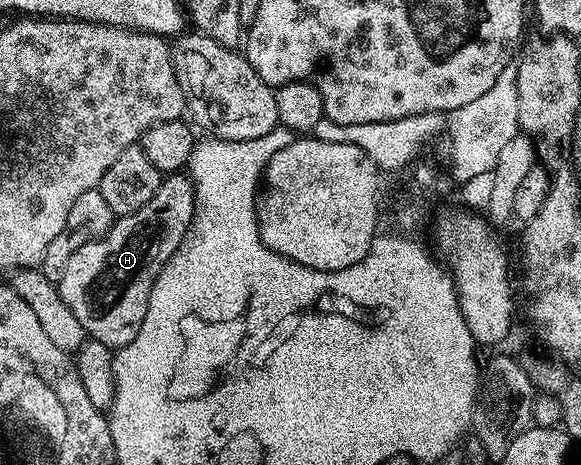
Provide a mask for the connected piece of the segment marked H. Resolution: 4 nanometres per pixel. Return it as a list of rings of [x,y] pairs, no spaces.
[[[183,172],[165,176],[161,180],[159,191],[154,195],[154,199],[150,199],[150,203],[146,203],[146,207],[142,207],[134,215],[116,217],[106,235],[102,235],[97,241],[86,243],[86,247],[78,247],[78,251],[70,255],[70,260],[60,276],[58,288],[66,307],[74,311],[78,323],[82,323],[85,334],[91,340],[107,345],[115,351],[130,343],[134,335],[138,335],[138,327],[142,327],[142,319],[146,319],[150,291],[162,267],[166,267],[174,251],[178,251],[192,226],[195,198],[191,176]]]

